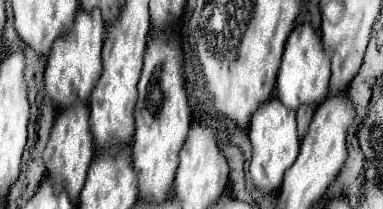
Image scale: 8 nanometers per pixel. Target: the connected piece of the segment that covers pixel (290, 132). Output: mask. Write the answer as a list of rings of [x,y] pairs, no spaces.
[[[272,97],[252,115],[250,121],[250,143],[252,143],[252,161],[250,177],[254,185],[264,193],[274,193],[284,181],[286,169],[296,161],[300,151],[300,141],[296,133],[296,111],[288,109],[278,97]]]

